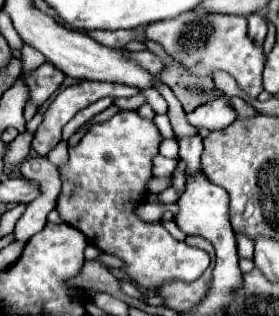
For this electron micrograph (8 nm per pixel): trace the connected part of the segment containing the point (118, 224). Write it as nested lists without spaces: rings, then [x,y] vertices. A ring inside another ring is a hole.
[[[118,112],[106,122],[94,124],[88,128],[88,132],[82,136],[82,140],[76,146],[68,148],[68,162],[58,168],[62,190],[56,200],[56,210],[68,226],[78,228],[98,250],[118,256],[124,266],[122,270],[130,280],[134,280],[144,290],[158,290],[160,284],[182,280],[182,282],[194,282],[200,278],[200,274],[208,268],[210,258],[204,250],[192,248],[186,242],[178,242],[170,236],[170,232],[162,226],[162,222],[142,222],[136,214],[136,208],[140,206],[140,200],[144,200],[148,188],[146,184],[152,178],[152,158],[158,154],[158,146],[162,142],[162,136],[158,134],[158,128],[152,120],[140,118],[138,112]]]

